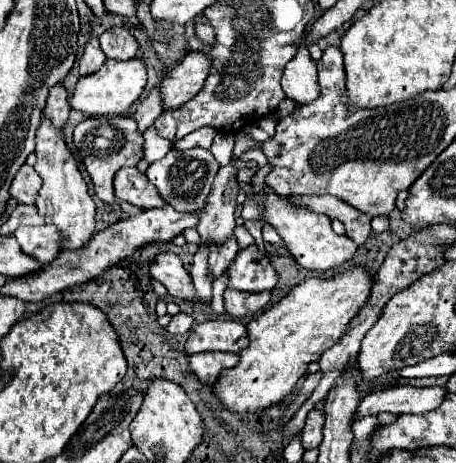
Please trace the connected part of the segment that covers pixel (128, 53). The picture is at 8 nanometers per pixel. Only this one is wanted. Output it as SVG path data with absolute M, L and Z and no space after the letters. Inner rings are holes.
M114 26L114 28L106 30L100 36L100 44L102 44L104 54L114 60L130 60L138 52L138 44L136 44L134 36L122 26Z

